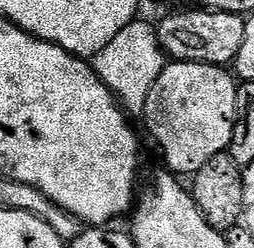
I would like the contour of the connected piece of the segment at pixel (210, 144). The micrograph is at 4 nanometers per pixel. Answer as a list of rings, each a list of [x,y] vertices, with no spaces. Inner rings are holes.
[[[165,63],[162,78],[154,82],[154,90],[150,90],[150,98],[146,98],[142,119],[148,123],[149,134],[156,139],[156,144],[160,147],[165,162],[168,163],[165,164],[167,171],[188,178],[198,170],[202,170],[202,166],[206,166],[210,158],[227,153],[228,143],[234,130],[234,102],[237,87],[233,73],[215,64]]]

